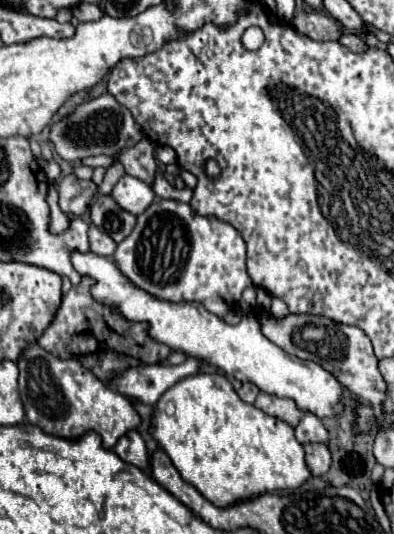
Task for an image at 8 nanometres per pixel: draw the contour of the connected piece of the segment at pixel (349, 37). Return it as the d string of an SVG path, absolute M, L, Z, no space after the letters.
M344 32L344 34L338 38L338 42L340 42L340 44L344 44L346 48L350 48L352 52L362 52L364 48L368 48L368 46L364 44L362 36L360 36L360 34L356 34L356 32Z

